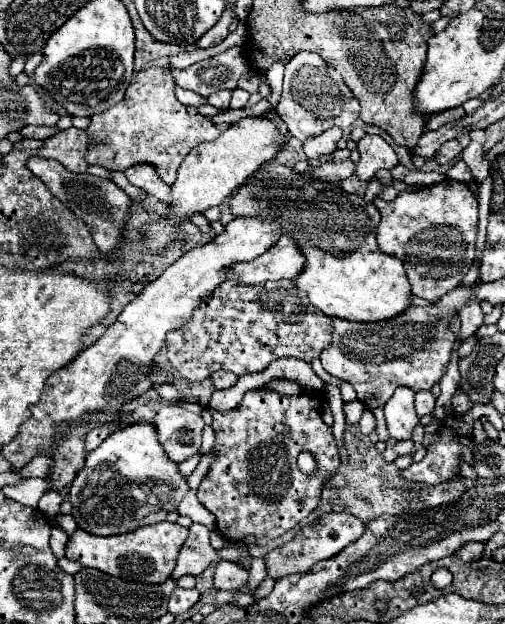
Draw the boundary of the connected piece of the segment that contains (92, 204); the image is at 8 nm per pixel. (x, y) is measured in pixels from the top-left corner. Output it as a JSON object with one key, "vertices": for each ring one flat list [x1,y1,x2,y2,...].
{"vertices":[[32,157,28,161,28,169,46,185,46,189,52,195,56,195,76,217,80,217,90,227,94,243,98,245,98,249,106,257,110,257,110,253,116,249,116,243,120,239,120,229,122,229,122,225,126,221,124,217,128,213,130,197,118,185,114,185,110,179,94,177,90,173,72,173,72,171,68,171,64,165,60,165,56,161]]}

